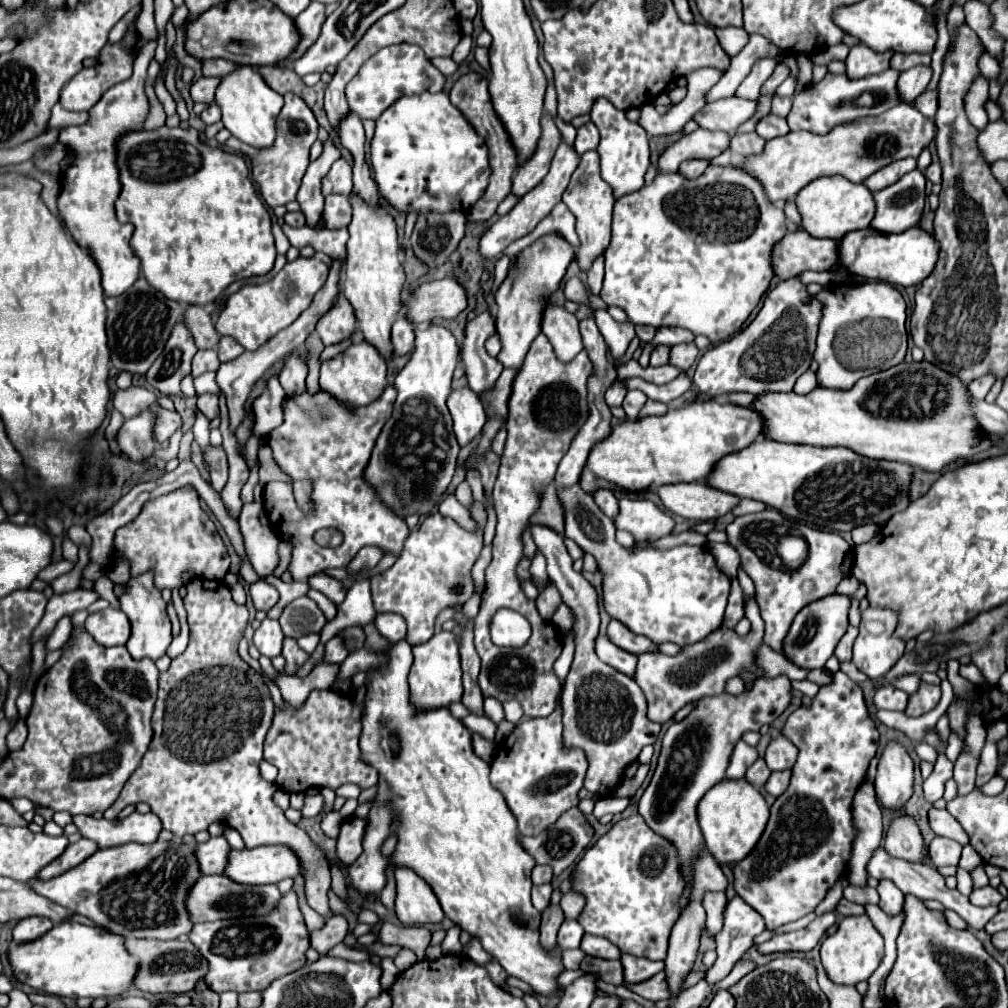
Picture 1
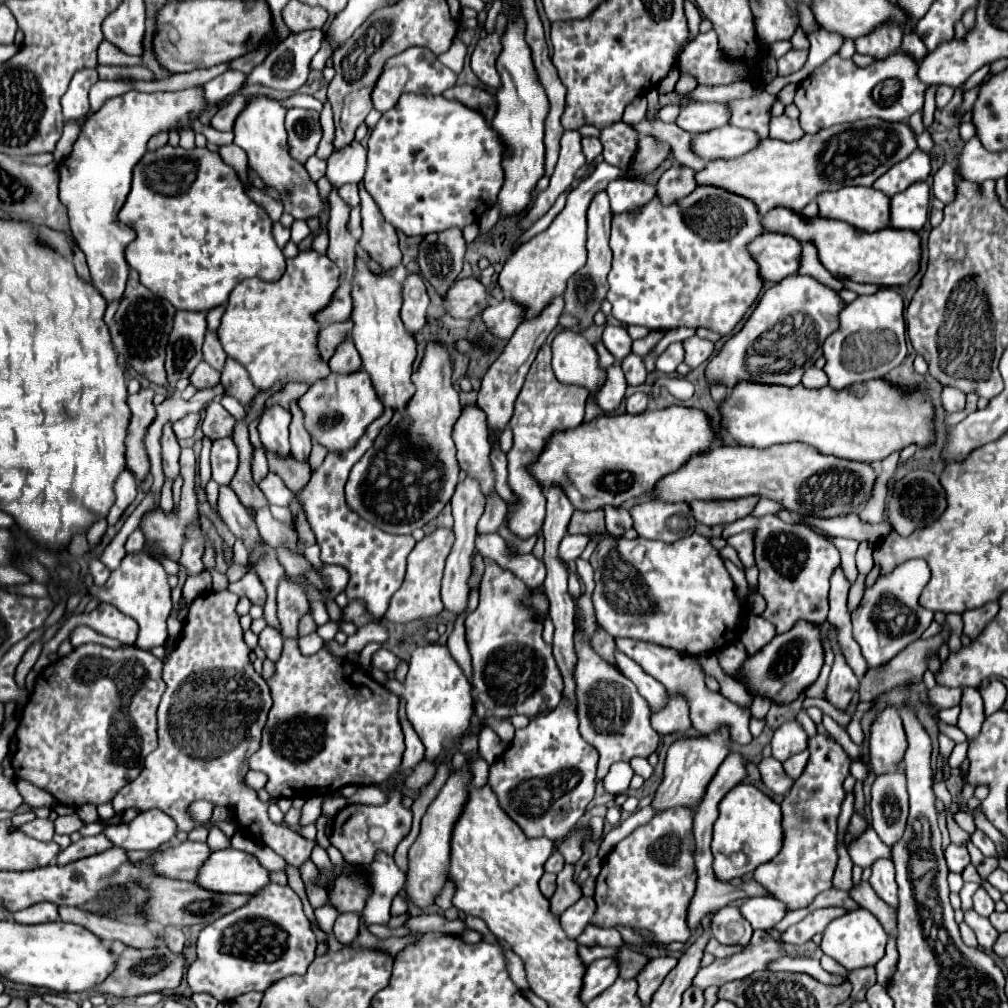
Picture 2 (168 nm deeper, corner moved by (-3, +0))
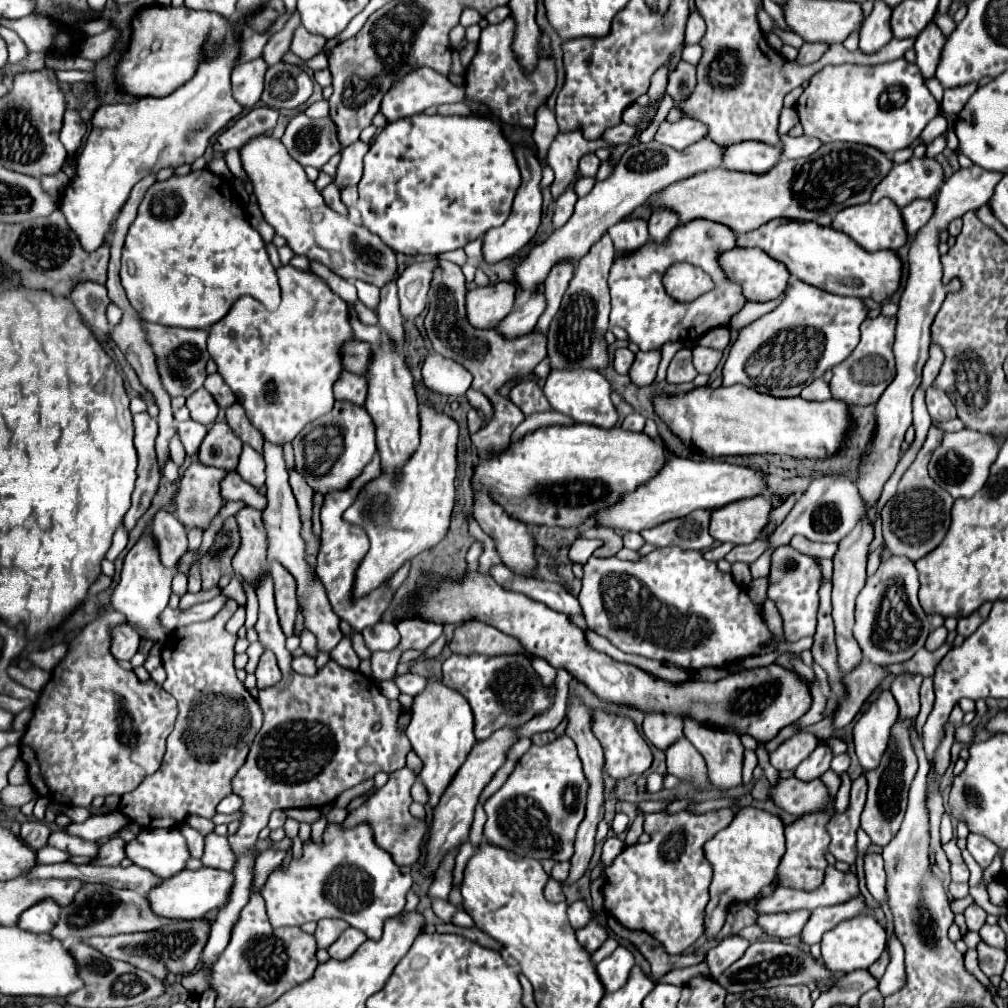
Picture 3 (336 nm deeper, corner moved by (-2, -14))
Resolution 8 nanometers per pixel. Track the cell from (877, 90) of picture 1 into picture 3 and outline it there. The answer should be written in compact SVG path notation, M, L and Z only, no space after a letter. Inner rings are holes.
M905 58L877 64L877 66L861 66L861 64L841 64L841 66L827 66L819 70L809 86L803 90L797 112L801 118L801 126L807 136L815 136L823 142L851 142L851 144L865 144L881 150L883 154L891 156L893 152L911 146L927 122L939 114L939 106L931 92L925 86L925 78L921 76L917 64L907 62Z

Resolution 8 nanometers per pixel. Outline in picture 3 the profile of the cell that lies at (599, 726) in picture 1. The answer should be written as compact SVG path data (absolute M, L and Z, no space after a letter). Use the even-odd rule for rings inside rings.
M595 712L595 722L593 722L593 732L599 738L603 750L605 750L605 772L611 774L613 778L627 778L631 774L643 774L651 762L651 748L647 746L645 738L637 732L633 720L629 718L619 718L603 712Z

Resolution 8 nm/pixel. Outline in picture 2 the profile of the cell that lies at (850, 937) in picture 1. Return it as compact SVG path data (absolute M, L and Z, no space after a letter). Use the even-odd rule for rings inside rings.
M858 908L854 912L846 912L844 916L832 920L828 924L828 928L824 930L824 938L822 938L820 946L822 946L822 952L826 956L834 958L848 972L852 972L852 970L858 970L858 968L874 966L884 956L886 932L884 932L882 924L878 922L878 918L872 912L868 912L864 908Z

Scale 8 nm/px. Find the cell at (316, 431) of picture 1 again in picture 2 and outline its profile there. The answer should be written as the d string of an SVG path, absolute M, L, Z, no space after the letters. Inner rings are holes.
M388 406L388 408L384 408L382 416L376 418L366 428L364 436L360 438L360 442L356 442L356 446L352 446L350 450L342 450L342 452L330 452L326 456L326 460L316 470L312 470L310 482L298 492L292 492L290 488L286 488L286 484L281 479L271 479L271 472L258 484L270 504L290 506L292 502L298 502L302 506L302 510L306 512L308 524L316 536L316 544L322 550L322 554L320 554L322 562L324 564L338 564L338 566L344 566L350 570L350 582L346 586L348 598L362 598L366 602L368 610L376 618L384 616L384 610L388 608L392 594L400 588L400 584L404 580L406 558L412 552L416 540L412 536L388 534L388 532L380 530L378 526L360 518L360 514L354 512L346 504L344 484L348 480L352 466L372 446L380 428L386 426L390 422L390 418L392 418L392 408Z

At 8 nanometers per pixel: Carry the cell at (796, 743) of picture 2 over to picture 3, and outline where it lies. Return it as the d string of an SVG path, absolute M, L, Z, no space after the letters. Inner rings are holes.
M799 730L779 744L779 748L769 754L769 760L777 770L795 770L809 756L809 752L815 750L817 742L819 738L813 732Z

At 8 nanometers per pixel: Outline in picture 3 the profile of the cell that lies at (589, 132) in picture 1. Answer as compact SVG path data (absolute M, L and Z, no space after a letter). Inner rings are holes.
M585 154L579 160L579 172L581 172L581 176L595 176L599 164L601 164L601 160L595 154Z

